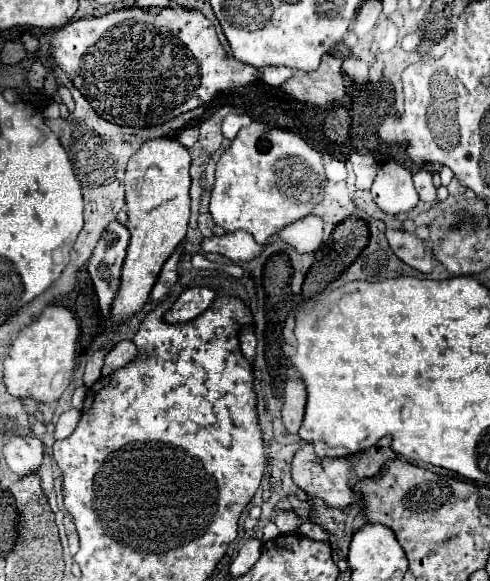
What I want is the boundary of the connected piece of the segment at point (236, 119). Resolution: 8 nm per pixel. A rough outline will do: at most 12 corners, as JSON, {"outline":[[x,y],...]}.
{"outline":[[228,114],[222,122],[222,134],[228,140],[238,134],[242,126],[252,122],[248,114]]}

